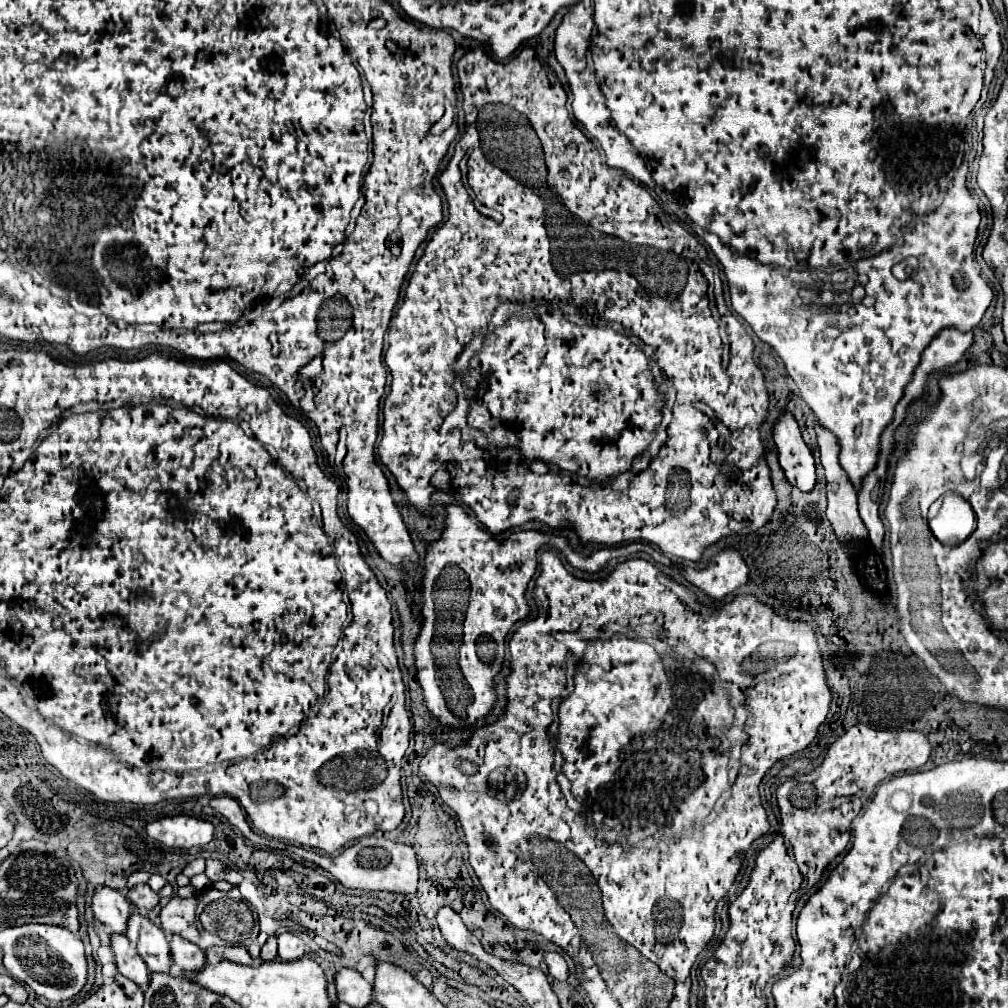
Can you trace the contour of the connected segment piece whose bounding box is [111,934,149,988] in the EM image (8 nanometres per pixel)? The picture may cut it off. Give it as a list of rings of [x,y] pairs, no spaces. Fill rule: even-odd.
[[[115,934],[115,936],[111,936],[111,948],[117,958],[117,970],[123,976],[127,976],[129,980],[133,980],[135,984],[139,984],[141,988],[147,988],[149,970],[147,970],[145,962],[139,958],[137,950],[131,946],[131,942],[125,936]]]

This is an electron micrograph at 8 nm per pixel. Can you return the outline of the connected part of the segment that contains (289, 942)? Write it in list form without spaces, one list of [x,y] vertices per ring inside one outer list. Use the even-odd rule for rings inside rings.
[[[279,934],[279,958],[283,962],[293,962],[305,956],[305,944],[297,934]]]

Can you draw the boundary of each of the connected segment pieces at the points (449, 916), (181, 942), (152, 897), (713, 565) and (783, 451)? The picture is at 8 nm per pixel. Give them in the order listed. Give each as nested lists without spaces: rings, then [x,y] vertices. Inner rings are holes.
[[[443,906],[437,912],[437,924],[439,924],[439,930],[441,930],[445,942],[453,950],[464,951],[472,955],[472,937],[474,936],[465,928],[465,924],[461,922],[459,914],[453,908]]]
[[[179,936],[171,938],[171,956],[173,956],[173,962],[177,964],[177,968],[183,972],[203,970],[205,962],[207,962],[205,950],[201,950],[199,946],[195,946]]]
[[[137,884],[129,890],[127,894],[129,902],[137,906],[139,910],[153,910],[159,904],[159,896],[147,886],[147,884]]]
[[[735,548],[719,552],[705,570],[686,567],[685,572],[687,581],[715,602],[721,602],[747,582],[747,566]]]
[[[783,414],[775,424],[775,444],[779,452],[779,464],[785,470],[787,480],[801,492],[815,488],[815,458],[801,438],[801,430],[791,414]]]

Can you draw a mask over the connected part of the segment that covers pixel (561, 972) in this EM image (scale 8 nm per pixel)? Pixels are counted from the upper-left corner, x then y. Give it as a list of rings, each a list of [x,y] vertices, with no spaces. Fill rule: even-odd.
[[[545,952],[543,960],[547,964],[547,974],[549,976],[553,976],[555,980],[567,980],[569,968],[567,968],[565,958],[559,952]]]

